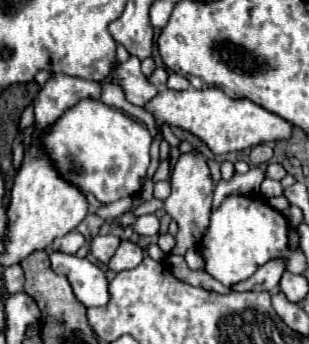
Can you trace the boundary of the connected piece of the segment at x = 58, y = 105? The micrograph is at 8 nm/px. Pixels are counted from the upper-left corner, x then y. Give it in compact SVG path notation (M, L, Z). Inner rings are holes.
M52 73L52 77L42 85L36 99L36 127L44 129L52 125L68 107L86 97L100 99L100 85L80 77Z

